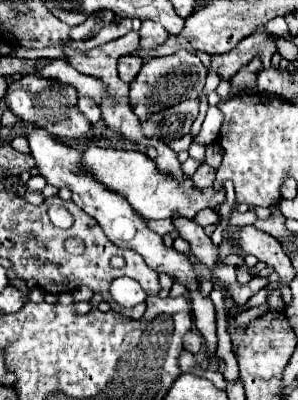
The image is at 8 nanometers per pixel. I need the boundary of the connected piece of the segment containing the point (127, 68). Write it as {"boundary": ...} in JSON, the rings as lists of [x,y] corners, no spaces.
{"boundary":[[[127,54],[127,56],[121,56],[119,58],[119,78],[123,80],[123,82],[133,82],[133,78],[137,76],[137,72],[141,70],[141,66],[143,66],[143,62],[141,62],[141,58],[137,58],[135,54]]]}

